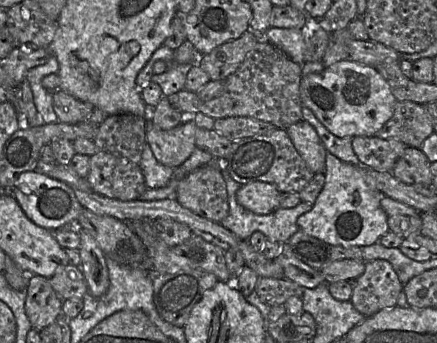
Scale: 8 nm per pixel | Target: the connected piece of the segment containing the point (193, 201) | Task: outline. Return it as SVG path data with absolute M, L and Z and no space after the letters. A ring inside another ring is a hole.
M209 164L190 172L178 182L175 200L195 214L218 223L229 213L224 178L217 167Z

